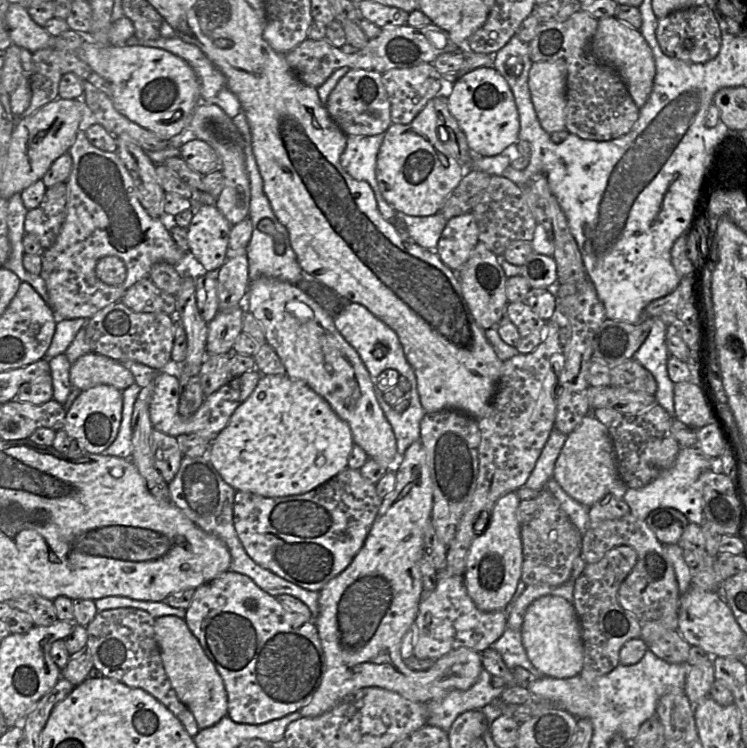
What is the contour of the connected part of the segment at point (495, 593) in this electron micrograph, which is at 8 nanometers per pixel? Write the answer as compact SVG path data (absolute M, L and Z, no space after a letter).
M517 492L500 497L495 503L483 533L473 539L466 559L464 582L467 592L478 609L482 611L503 610L512 599L521 580L523 552L521 523L517 519L520 503Z

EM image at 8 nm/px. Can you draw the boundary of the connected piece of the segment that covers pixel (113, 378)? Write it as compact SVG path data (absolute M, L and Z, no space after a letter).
M89 352L71 364L70 382L82 391L107 384L123 391L135 383L133 374L121 362L95 352Z

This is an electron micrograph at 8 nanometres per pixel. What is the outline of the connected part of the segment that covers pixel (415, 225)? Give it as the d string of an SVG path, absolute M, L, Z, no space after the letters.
M397 213L397 218L402 222L407 235L415 244L435 251L447 223L447 220L439 213L432 216L408 216Z

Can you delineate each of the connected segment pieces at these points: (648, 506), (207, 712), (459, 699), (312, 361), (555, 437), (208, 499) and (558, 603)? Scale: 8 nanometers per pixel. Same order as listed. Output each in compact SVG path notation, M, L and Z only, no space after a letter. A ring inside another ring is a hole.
M680 447L671 468L642 488L627 488L623 500L629 506L630 513L640 520L645 520L657 508L668 507L680 511L689 522L701 525L704 518L699 476L704 471L721 472L720 460L703 454L698 448Z
M177 616L155 618L154 630L164 670L178 699L193 714L200 730L214 726L227 716L228 709L225 687L215 666L189 630L185 620Z
M483 667L478 680L467 690L453 690L441 700L426 703L428 710L427 725L449 731L454 720L463 712L481 709L498 699L507 686L494 688L492 675Z
M265 276L250 282L245 298L246 311L262 325L266 342L277 353L286 375L304 382L328 402L348 423L354 444L360 446L368 458L396 472L399 458L396 437L378 403L375 380L356 350L337 331L334 317L298 286Z
M554 427L524 487L537 491L546 488L567 436Z
M207 455L197 458L184 456L175 478L168 484L168 489L171 503L178 507L201 530L218 537L225 543L231 556L230 571L248 576L260 589L274 598L283 594L298 598L309 608L311 620L314 622L318 615L319 592L308 591L286 581L269 570L260 567L248 556L234 527L233 507L237 491L225 483Z
M556 595L538 598L527 608L520 632L528 659L545 677L564 679L580 674L583 642L579 619L572 603Z

